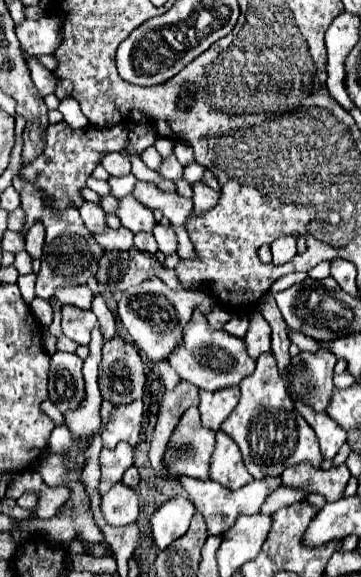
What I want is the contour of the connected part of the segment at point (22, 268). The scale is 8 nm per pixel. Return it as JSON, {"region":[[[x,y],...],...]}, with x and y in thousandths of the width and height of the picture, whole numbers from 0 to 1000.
{"region":[[[50,437],[44,440],[44,454],[50,454],[50,461],[44,461],[44,468],[55,471],[55,475],[83,475],[89,471],[89,447],[83,447],[83,440],[78,437]]]}

